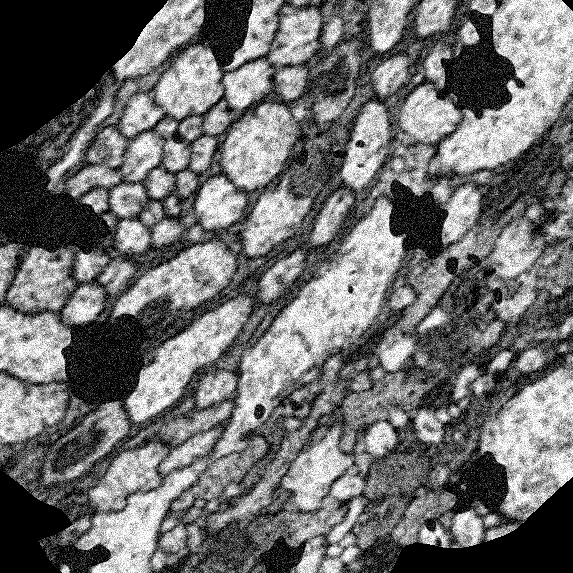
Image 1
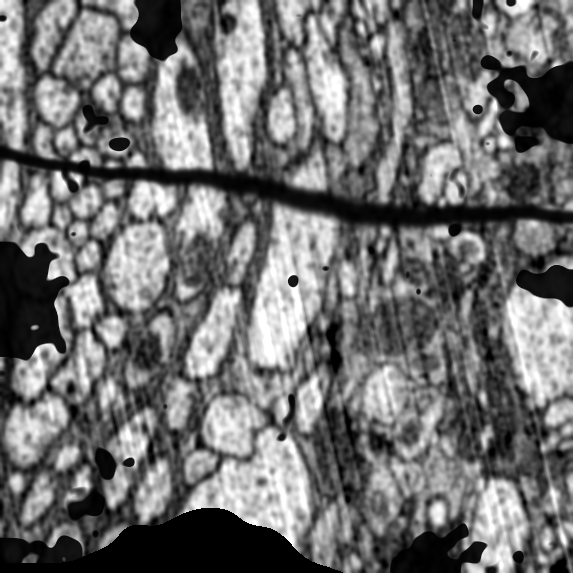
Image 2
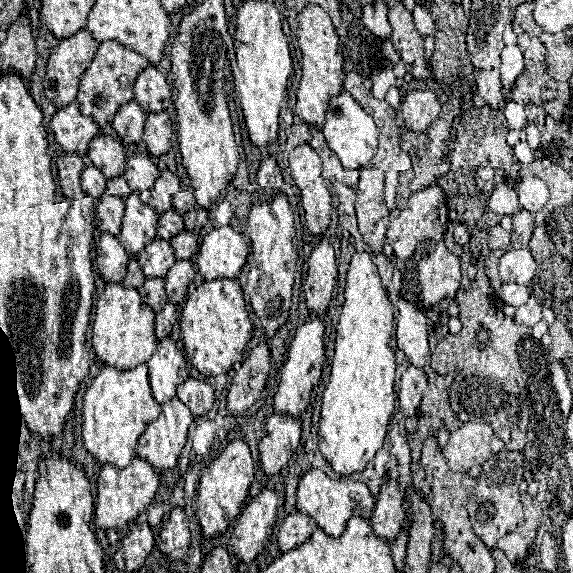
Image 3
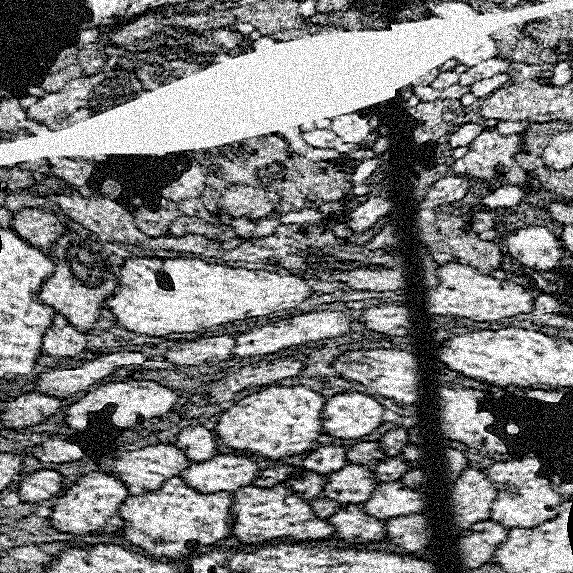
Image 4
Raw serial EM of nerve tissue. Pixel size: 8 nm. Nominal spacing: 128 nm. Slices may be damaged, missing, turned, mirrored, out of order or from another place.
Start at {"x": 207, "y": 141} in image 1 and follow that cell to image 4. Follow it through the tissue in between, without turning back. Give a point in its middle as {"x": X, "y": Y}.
{"x": 327, "y": 459}

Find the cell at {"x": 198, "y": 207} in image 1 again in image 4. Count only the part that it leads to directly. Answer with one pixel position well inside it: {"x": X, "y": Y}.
{"x": 355, "y": 414}

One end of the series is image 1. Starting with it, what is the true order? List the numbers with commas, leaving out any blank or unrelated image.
1, 2, 3, 4

